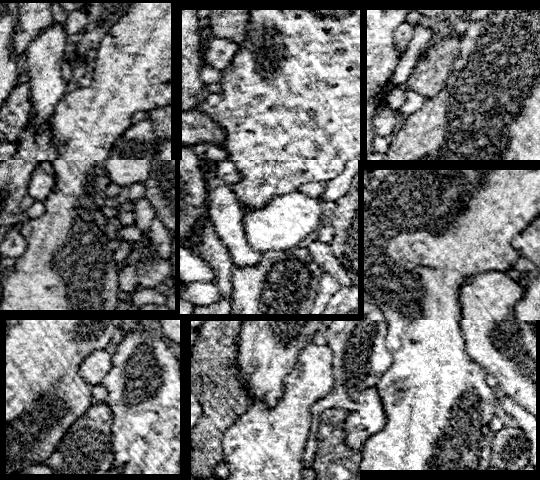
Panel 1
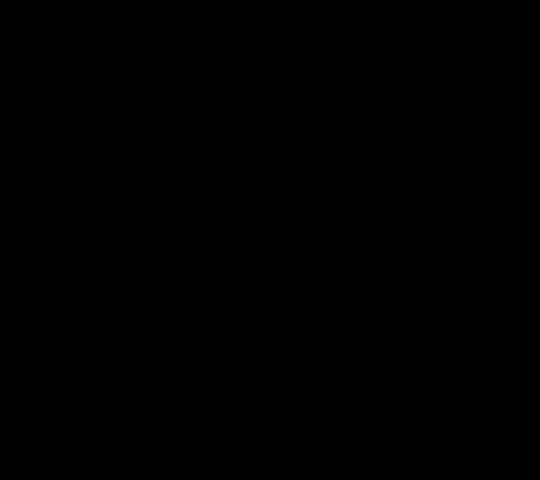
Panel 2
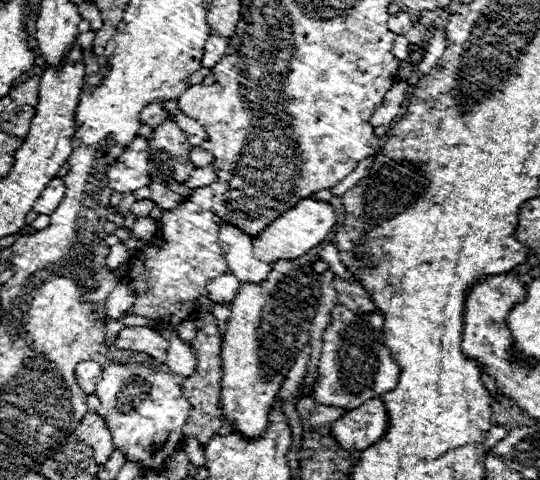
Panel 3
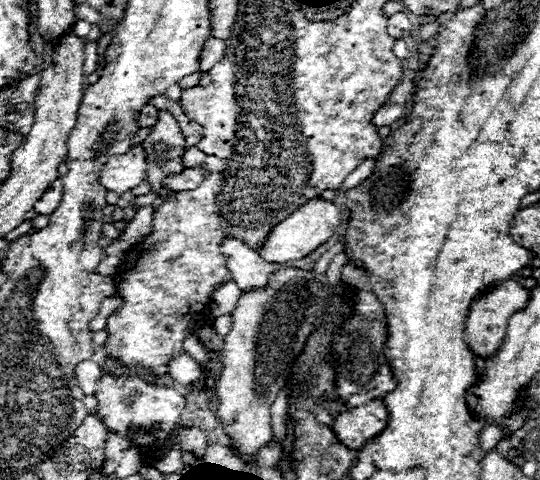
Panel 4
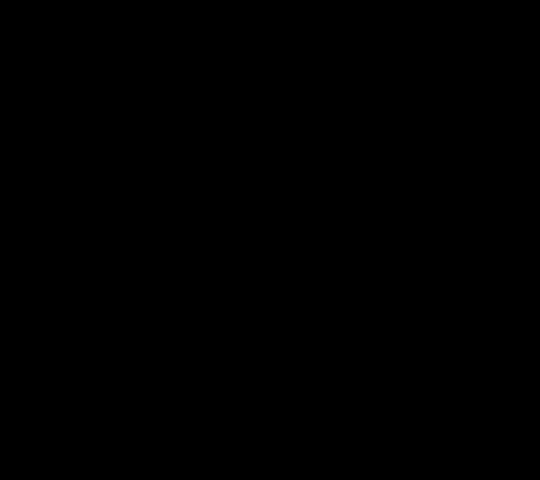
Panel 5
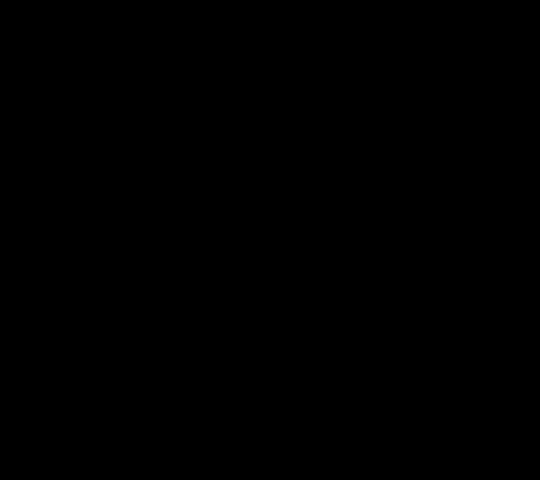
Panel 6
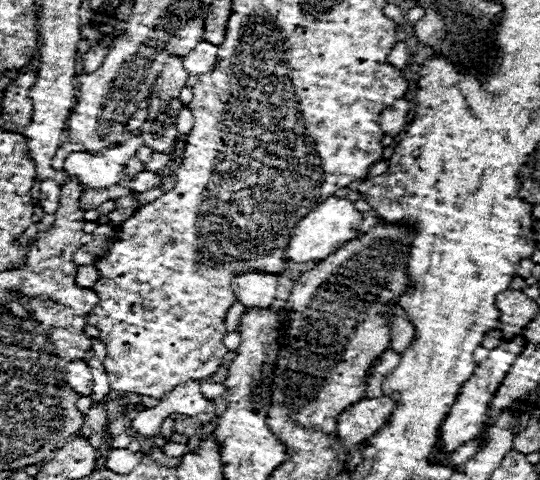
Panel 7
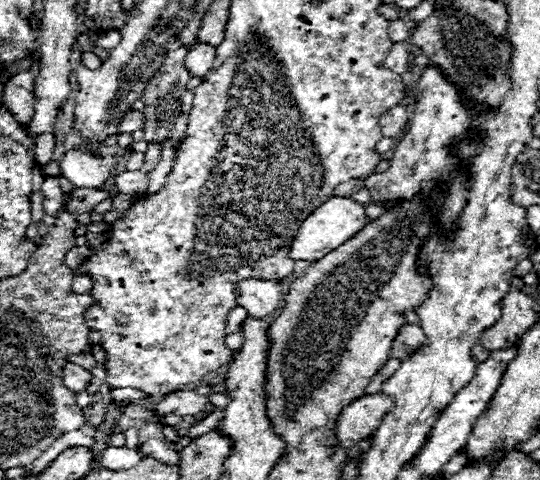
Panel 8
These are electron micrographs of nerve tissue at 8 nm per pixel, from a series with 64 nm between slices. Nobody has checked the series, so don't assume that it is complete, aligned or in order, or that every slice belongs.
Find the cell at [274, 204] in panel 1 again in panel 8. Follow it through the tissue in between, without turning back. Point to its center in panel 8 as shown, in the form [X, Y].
[338, 219]

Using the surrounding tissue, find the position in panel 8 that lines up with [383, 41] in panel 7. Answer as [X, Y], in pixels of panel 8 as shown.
[383, 41]

